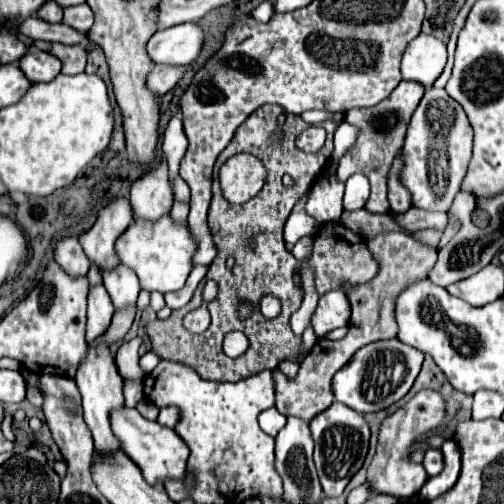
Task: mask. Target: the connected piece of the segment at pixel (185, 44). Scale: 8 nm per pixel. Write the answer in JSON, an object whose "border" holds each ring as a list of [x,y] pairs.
{"border":[[[183,23],[155,31],[147,43],[147,53],[153,63],[189,65],[197,59],[201,45],[203,29],[197,23]]]}

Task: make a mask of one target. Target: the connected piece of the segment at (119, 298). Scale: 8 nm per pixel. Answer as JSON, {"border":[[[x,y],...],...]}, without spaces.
{"border":[[[117,265],[111,271],[105,271],[103,285],[107,287],[107,291],[113,299],[113,305],[119,309],[127,307],[127,305],[135,305],[139,289],[141,289],[135,271],[125,265]]]}

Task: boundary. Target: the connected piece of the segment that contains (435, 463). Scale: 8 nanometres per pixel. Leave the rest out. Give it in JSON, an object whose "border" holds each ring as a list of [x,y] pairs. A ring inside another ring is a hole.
{"border":[[[429,449],[425,451],[425,459],[423,459],[423,467],[425,471],[433,477],[433,475],[439,475],[443,471],[443,453],[439,449]]]}

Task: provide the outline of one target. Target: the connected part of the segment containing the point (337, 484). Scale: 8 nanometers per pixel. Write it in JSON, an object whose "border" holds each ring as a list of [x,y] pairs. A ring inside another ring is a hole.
{"border":[[[333,403],[327,411],[319,413],[311,423],[311,437],[315,443],[315,467],[321,479],[321,487],[327,497],[339,497],[349,479],[361,469],[369,447],[369,425],[361,413],[347,405]]]}

